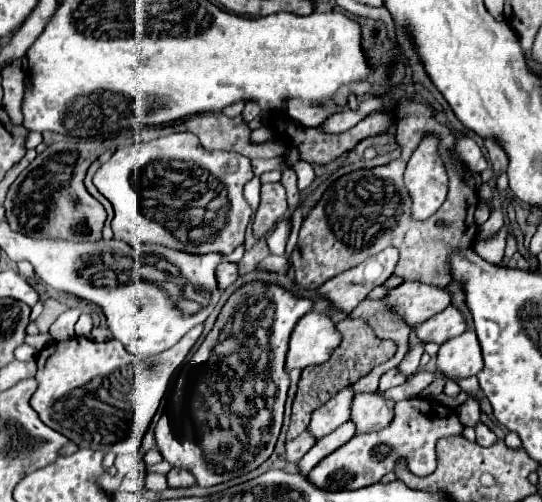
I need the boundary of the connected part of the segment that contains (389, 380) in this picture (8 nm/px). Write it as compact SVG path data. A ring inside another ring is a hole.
M394 368L394 370L388 370L386 374L382 374L382 378L380 378L380 388L378 390L388 390L388 388L392 388L392 386L398 386L398 384L402 384L406 378Z

